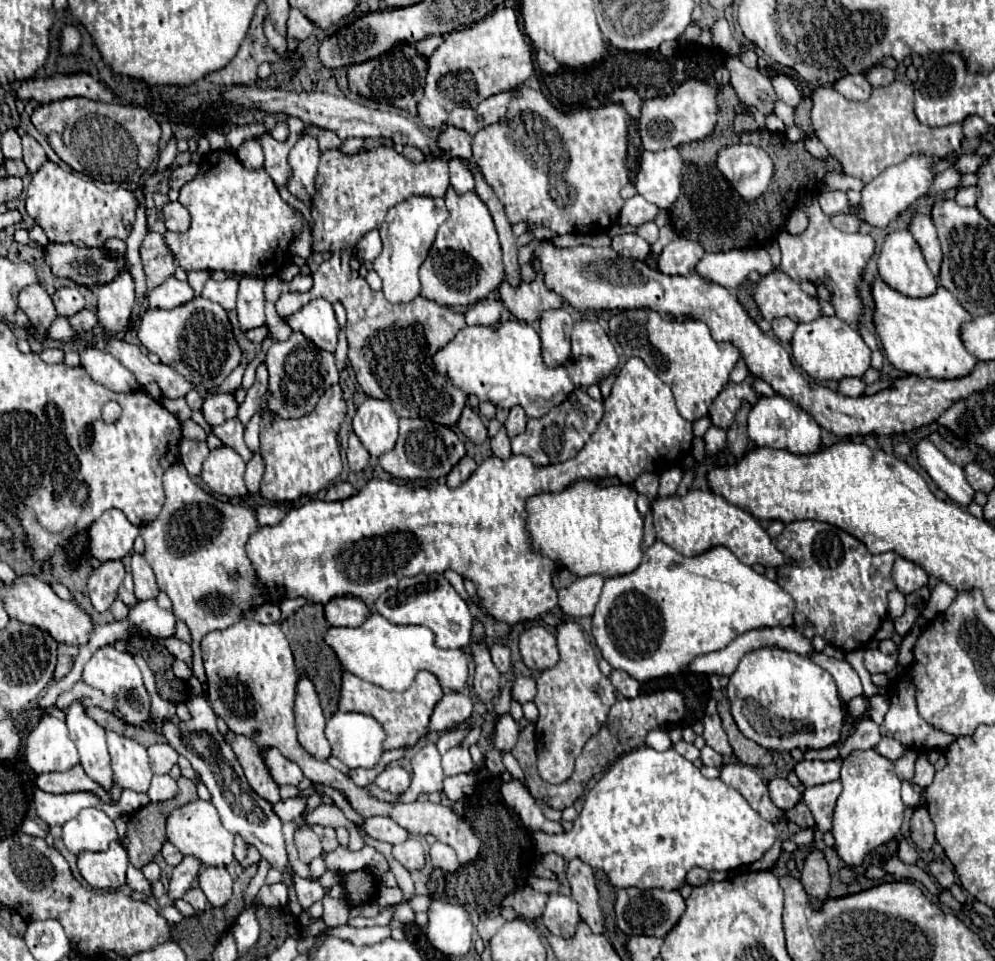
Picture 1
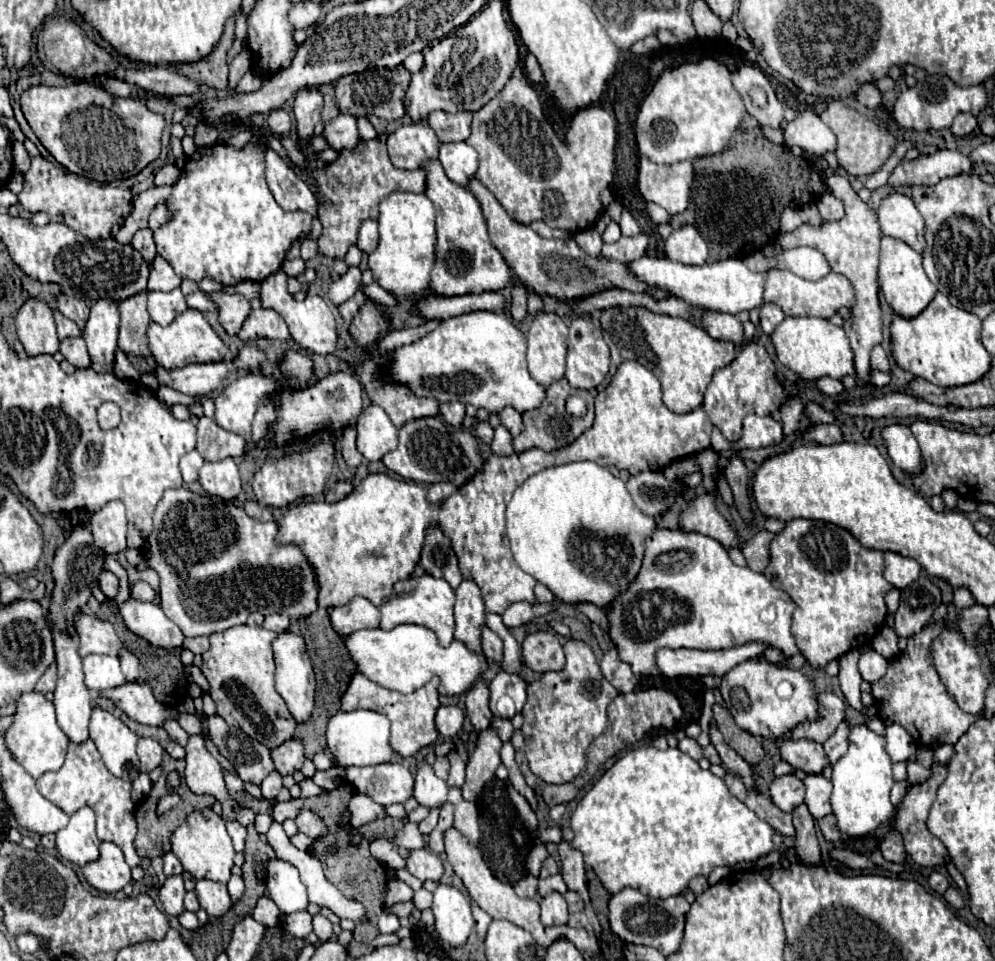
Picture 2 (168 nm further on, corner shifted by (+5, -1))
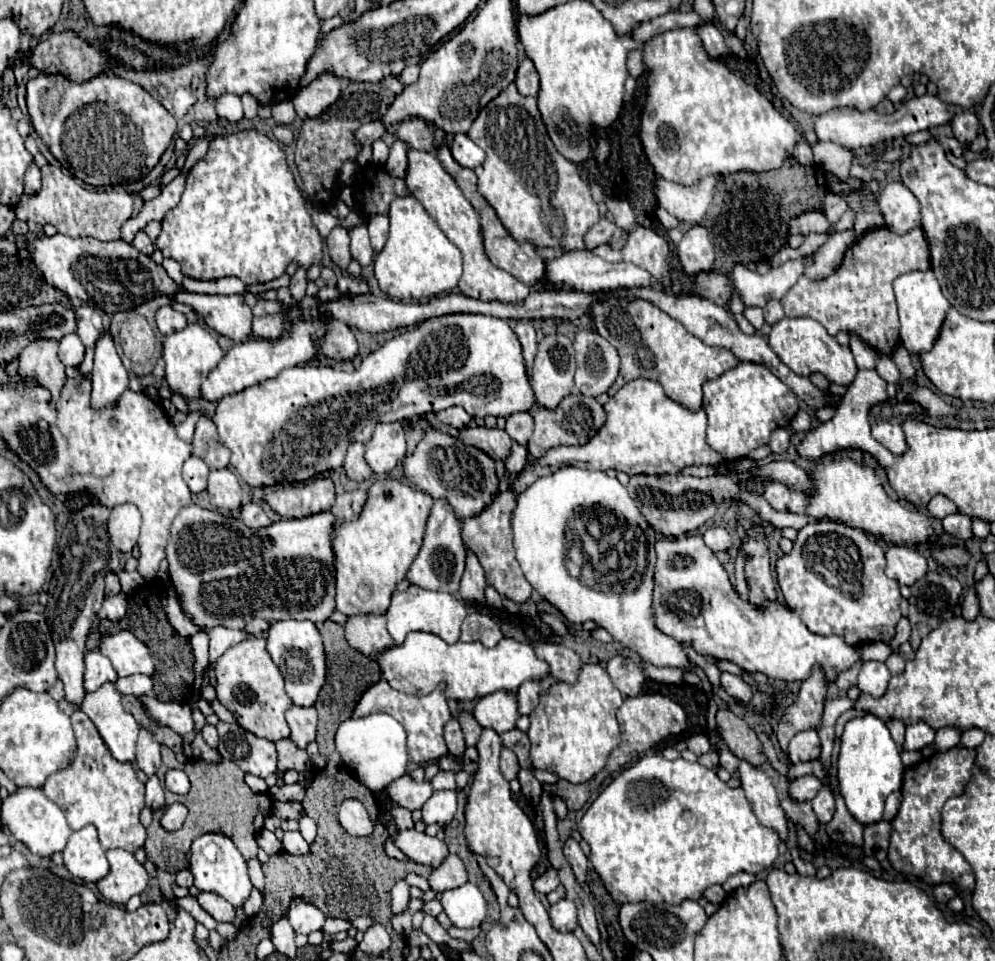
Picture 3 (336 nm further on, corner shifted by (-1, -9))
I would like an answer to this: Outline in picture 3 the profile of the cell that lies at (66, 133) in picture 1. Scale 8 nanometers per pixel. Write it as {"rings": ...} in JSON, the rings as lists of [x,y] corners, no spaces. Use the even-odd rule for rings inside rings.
{"rings":[[[40,72],[36,78],[28,82],[26,102],[32,126],[36,134],[42,138],[42,142],[50,148],[54,158],[76,178],[90,186],[118,186],[142,180],[158,164],[160,156],[170,146],[172,136],[176,132],[174,116],[158,100],[154,100],[142,86],[124,80],[116,74],[102,72],[82,84],[76,84],[60,74]],[[54,84],[62,86],[60,96],[50,94]]]}

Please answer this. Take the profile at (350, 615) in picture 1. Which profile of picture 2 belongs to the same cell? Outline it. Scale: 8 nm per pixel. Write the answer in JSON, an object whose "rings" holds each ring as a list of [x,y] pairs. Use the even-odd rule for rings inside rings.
{"rings":[[[356,596],[346,606],[330,608],[328,614],[330,614],[330,620],[332,620],[332,628],[340,636],[348,636],[348,634],[362,630],[362,628],[376,628],[378,622],[380,622],[378,608],[372,602],[368,602],[366,598],[360,598],[360,596]]]}

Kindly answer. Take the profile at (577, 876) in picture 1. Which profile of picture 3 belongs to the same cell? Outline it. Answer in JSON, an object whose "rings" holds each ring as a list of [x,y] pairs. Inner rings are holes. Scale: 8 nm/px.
{"rings":[[[568,838],[564,842],[564,856],[566,856],[566,860],[572,866],[572,870],[576,874],[576,880],[584,882],[586,880],[586,872],[588,872],[588,858],[584,856],[580,844],[574,838]]]}

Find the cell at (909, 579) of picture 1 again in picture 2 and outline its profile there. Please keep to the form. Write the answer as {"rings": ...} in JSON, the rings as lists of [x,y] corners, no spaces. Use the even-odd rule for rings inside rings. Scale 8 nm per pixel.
{"rings":[[[886,552],[884,560],[886,560],[884,578],[898,590],[912,584],[920,574],[920,564],[912,558],[904,558],[896,552]]]}

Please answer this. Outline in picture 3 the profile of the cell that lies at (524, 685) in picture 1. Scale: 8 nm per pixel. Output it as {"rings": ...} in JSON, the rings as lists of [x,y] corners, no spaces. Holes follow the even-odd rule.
{"rings":[[[494,692],[494,694],[490,694],[490,696],[484,696],[484,698],[480,698],[478,702],[476,702],[476,706],[474,706],[474,718],[476,718],[476,722],[482,726],[482,728],[492,728],[492,730],[496,730],[498,734],[502,734],[502,732],[506,732],[506,730],[512,730],[514,726],[516,726],[516,722],[518,722],[518,708],[516,708],[516,694],[514,696],[510,696],[510,692]]]}

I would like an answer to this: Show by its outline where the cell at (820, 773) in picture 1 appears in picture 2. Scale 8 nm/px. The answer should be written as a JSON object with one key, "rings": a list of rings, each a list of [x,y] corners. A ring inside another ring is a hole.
{"rings":[[[786,740],[780,746],[780,754],[782,760],[786,760],[796,770],[804,770],[806,774],[822,774],[822,770],[830,766],[824,748],[810,740]]]}

